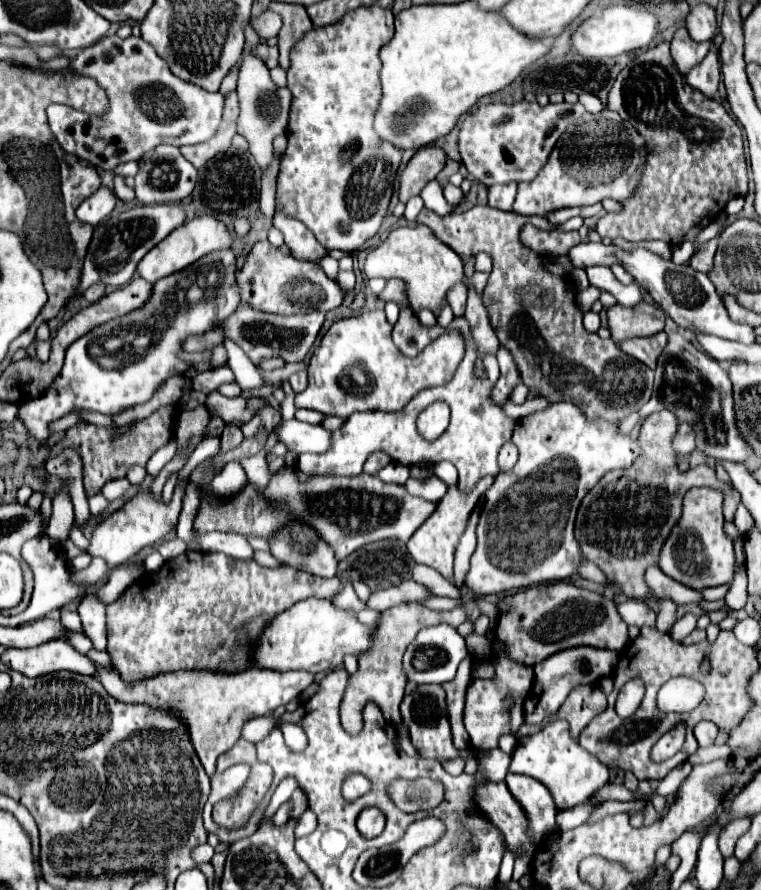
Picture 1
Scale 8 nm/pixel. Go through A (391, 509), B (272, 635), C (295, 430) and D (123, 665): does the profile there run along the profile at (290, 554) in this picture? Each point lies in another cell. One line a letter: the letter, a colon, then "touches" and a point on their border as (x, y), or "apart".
A: touches (319, 535)
B: apart
C: apart
D: touches (309, 572)

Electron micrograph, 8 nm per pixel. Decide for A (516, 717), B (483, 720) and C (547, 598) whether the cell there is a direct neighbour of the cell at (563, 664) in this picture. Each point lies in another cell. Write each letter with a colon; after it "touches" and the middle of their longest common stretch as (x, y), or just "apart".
A: touches (523, 713)
B: touches (533, 676)
C: touches (577, 646)

